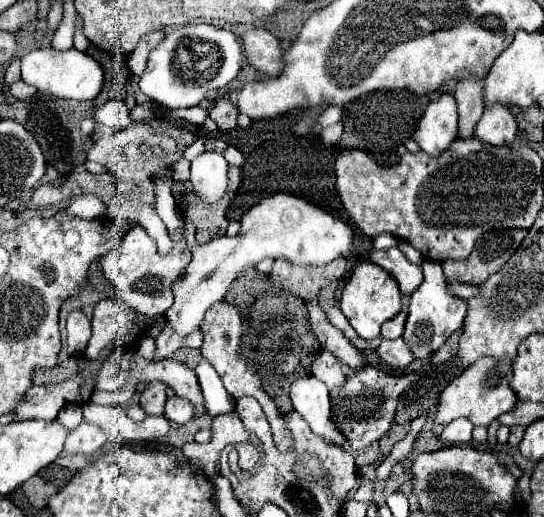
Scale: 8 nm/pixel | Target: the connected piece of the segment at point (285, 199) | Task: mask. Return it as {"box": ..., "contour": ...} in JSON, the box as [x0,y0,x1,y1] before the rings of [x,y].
{"box":[154,193,354,361],"contour":[[[274,193],[254,205],[242,219],[242,231],[236,237],[216,237],[208,243],[192,245],[192,261],[174,283],[174,305],[166,311],[166,325],[154,337],[154,361],[166,359],[182,347],[182,341],[200,329],[204,313],[224,299],[232,281],[246,267],[256,267],[262,259],[288,259],[296,265],[328,265],[338,257],[348,257],[354,245],[350,223],[320,205],[290,193]]]}

